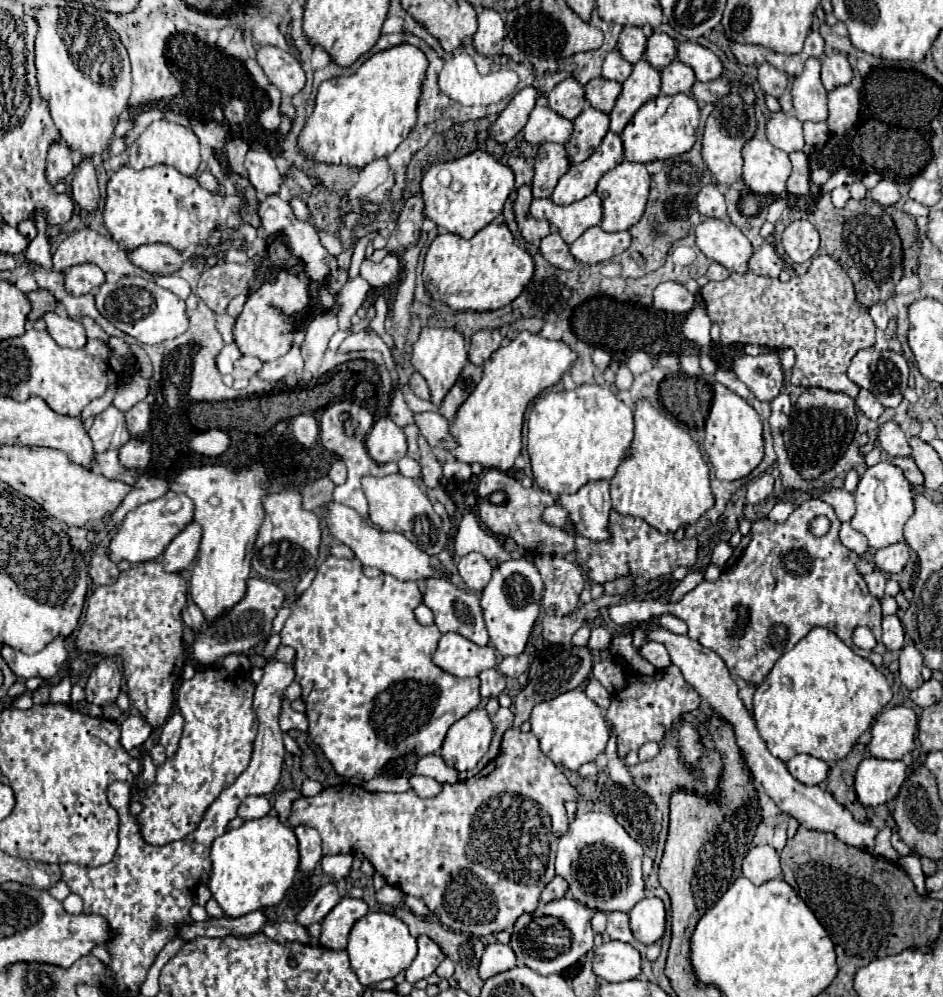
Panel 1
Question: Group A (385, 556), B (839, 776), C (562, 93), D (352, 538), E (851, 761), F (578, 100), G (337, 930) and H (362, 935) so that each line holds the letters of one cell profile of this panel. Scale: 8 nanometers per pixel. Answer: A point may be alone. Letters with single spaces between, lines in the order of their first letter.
A D
B E
C F
G
H

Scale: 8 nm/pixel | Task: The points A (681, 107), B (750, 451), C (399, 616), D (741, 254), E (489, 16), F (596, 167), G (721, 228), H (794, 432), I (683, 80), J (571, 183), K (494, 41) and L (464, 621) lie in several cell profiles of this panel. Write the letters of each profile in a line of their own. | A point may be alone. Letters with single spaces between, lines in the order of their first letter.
A
B
C
D G
E K
F J
H
I
L

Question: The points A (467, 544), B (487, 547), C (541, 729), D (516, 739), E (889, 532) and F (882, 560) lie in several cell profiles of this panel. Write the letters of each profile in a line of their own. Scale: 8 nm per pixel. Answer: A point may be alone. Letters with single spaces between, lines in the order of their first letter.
A B
C
D
E
F

